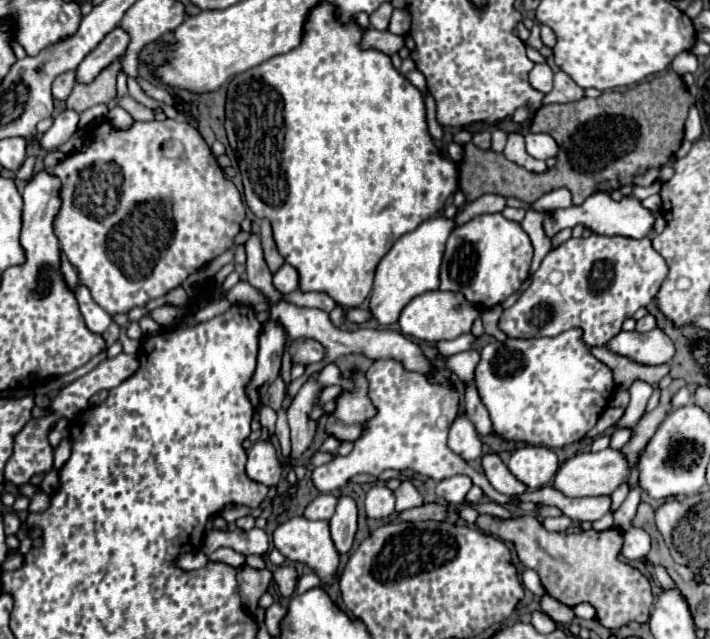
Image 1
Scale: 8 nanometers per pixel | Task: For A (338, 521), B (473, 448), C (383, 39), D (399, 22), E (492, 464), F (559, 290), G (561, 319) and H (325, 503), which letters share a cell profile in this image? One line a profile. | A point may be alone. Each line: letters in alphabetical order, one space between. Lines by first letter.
A
B
C
D
E
F G
H

